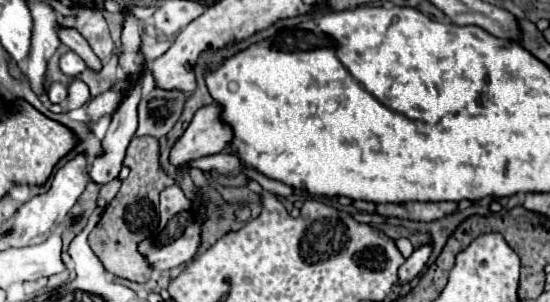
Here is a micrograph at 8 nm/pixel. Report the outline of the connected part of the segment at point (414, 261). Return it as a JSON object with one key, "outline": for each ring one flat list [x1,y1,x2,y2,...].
{"outline":[[426,243,404,261,404,265,398,269,398,285,410,283,420,273,420,269,426,265,426,261,430,257,430,251,432,251,432,245]]}

